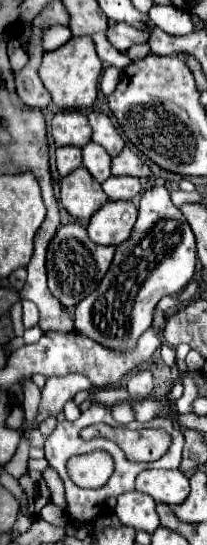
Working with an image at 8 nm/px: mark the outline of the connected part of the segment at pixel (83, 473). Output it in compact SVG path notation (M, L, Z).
M94 451L68 461L68 473L72 481L81 488L104 486L114 471L114 461L106 451Z

